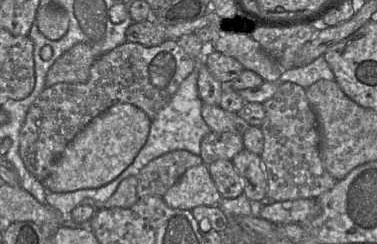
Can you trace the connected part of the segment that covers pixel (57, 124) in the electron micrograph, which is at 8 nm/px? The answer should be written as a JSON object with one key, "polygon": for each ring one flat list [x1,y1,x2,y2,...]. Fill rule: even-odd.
{"polygon":[[167,39,159,46,154,47,145,47,139,43,125,42,124,44,116,47,115,49,100,55,92,64,90,68,89,78,84,83,57,83,53,86,46,87,44,90,37,96,35,101,30,106,25,122,20,131,20,144,19,144,19,154,21,159,24,162,27,170,40,182,49,175,51,172,52,166,55,164,57,159,63,153,67,145,75,138,75,136,83,130,89,122,106,111,108,108,116,104,132,104,141,110,143,110,146,115,152,120,157,113,164,108,171,100,175,92,177,91,180,84,189,76,190,73,196,68,196,59,188,55,175,40]]}

